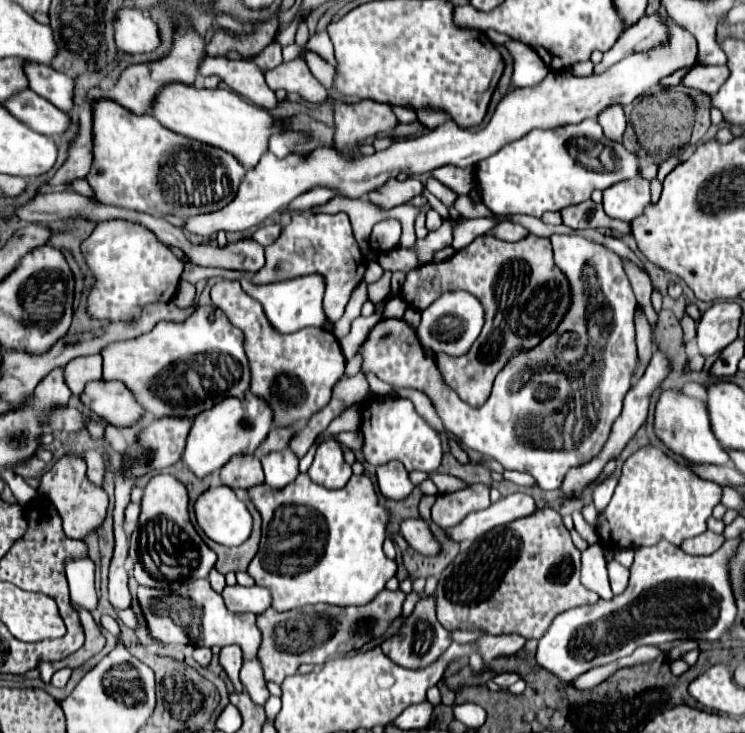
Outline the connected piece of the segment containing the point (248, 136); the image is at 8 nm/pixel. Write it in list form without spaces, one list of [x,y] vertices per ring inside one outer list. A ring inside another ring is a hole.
[[[172,82],[156,94],[154,108],[150,108],[150,112],[160,124],[174,132],[182,132],[182,136],[202,140],[204,144],[214,144],[218,148],[226,148],[246,168],[254,168],[254,164],[258,164],[260,156],[268,150],[268,138],[282,130],[276,126],[276,120],[270,116],[268,110],[246,102],[230,88],[208,90],[196,88],[194,84]]]

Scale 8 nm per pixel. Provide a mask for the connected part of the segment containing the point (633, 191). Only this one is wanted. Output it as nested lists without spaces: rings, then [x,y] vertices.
[[[632,178],[604,190],[604,210],[610,218],[632,222],[638,212],[650,202],[650,182]]]

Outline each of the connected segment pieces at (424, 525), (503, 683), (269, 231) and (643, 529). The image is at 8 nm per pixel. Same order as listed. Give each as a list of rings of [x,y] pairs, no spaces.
[[[422,518],[404,520],[400,526],[400,532],[416,552],[440,552],[440,544],[430,532],[428,522],[424,522]]]
[[[507,672],[498,674],[493,680],[502,688],[502,691],[507,691],[509,685],[512,685],[516,681],[521,679],[521,676],[516,672]]]
[[[266,224],[266,226],[260,226],[254,234],[252,234],[252,238],[254,240],[258,240],[262,246],[268,246],[268,244],[272,244],[278,236],[280,236],[280,230],[282,230],[282,224]]]
[[[644,446],[624,462],[616,492],[598,516],[600,542],[610,550],[654,546],[660,540],[680,546],[682,540],[706,532],[706,520],[720,502],[720,492],[718,484],[698,478],[660,448]]]

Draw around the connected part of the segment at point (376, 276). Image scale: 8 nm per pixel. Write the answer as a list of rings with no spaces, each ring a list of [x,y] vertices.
[[[377,261],[370,262],[366,266],[363,281],[367,284],[374,283],[380,279],[380,276],[382,276],[382,272],[384,272],[384,270],[380,268],[380,264],[378,264]]]

